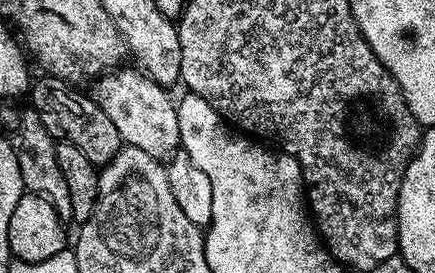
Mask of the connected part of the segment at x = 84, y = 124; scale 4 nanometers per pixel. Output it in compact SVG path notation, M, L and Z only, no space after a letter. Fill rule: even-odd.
M50 76L36 77L29 91L30 105L34 106L37 116L41 116L41 124L51 133L52 138L73 144L89 156L89 160L97 168L106 166L109 160L121 149L121 139L117 128L113 128L113 120L101 112L94 97L82 98L78 89L72 88L62 78Z

